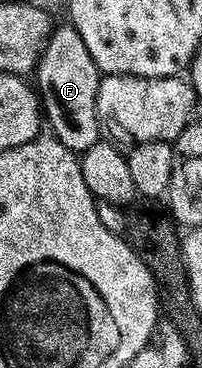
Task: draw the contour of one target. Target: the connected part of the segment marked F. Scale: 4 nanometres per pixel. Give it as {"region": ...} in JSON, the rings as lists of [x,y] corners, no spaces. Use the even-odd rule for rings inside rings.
{"region":[[[71,22],[53,27],[48,36],[46,46],[42,50],[40,60],[36,63],[34,73],[38,99],[42,105],[42,116],[52,127],[51,135],[62,146],[72,152],[82,154],[90,150],[102,139],[102,127],[98,110],[98,88],[102,73],[100,67],[90,58],[90,50],[86,50],[86,42],[82,42],[82,34]]]}

